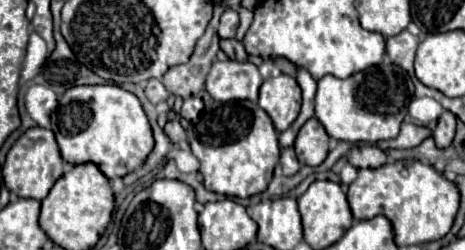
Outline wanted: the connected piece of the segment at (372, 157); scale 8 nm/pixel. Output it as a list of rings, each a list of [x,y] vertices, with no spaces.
[[[358,146],[352,148],[350,154],[350,164],[354,164],[356,168],[380,168],[388,162],[388,154],[384,150],[380,150],[378,146]]]

